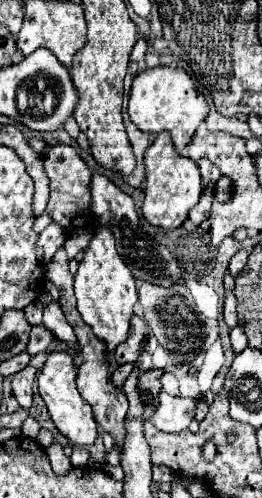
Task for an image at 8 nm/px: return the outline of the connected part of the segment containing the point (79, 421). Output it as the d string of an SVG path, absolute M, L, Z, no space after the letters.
M50 351L48 359L40 371L38 377L38 391L42 399L46 401L46 407L50 411L50 419L58 427L58 431L68 437L74 445L92 445L98 437L98 425L92 415L92 407L82 399L82 395L76 389L76 367L74 359L66 351Z

